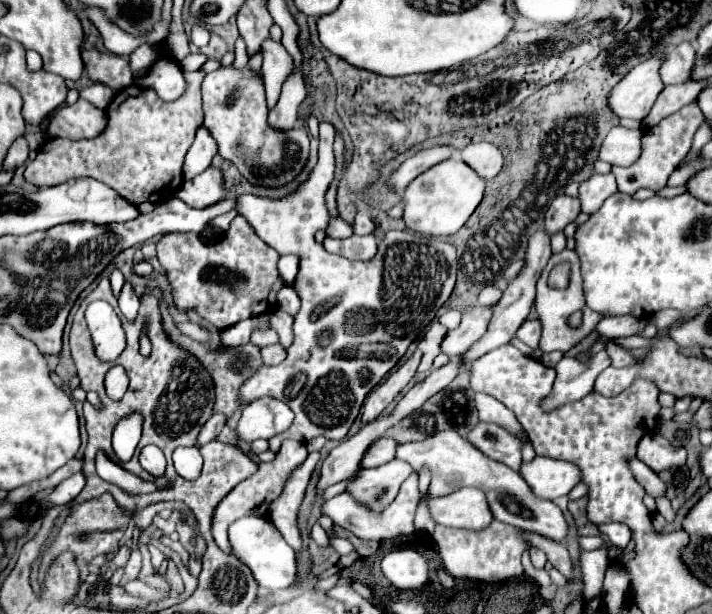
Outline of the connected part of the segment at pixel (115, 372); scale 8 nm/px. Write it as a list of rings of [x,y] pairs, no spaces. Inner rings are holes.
[[[120,365],[112,367],[105,376],[104,385],[109,398],[115,401],[120,400],[129,385],[125,369]]]

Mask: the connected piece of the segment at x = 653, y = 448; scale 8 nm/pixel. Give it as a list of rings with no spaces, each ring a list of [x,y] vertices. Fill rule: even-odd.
[[[648,433],[640,439],[638,459],[644,461],[652,471],[660,473],[668,467],[682,467],[686,464],[687,451],[684,447],[672,447],[660,433]]]

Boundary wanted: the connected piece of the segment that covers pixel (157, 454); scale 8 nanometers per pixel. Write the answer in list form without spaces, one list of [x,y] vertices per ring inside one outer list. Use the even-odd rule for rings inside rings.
[[[147,445],[141,450],[139,462],[154,477],[162,476],[167,465],[163,452],[155,445]]]

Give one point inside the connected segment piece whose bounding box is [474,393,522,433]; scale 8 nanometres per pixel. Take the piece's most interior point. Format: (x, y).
(489, 409)

